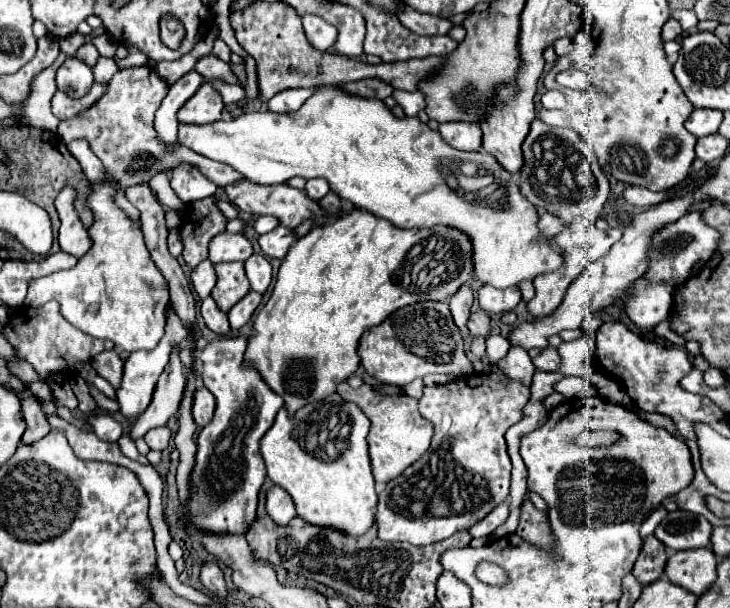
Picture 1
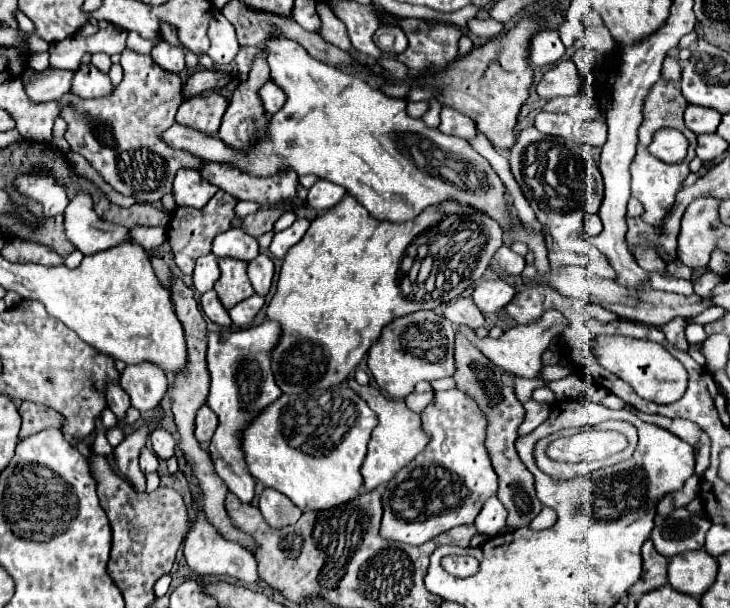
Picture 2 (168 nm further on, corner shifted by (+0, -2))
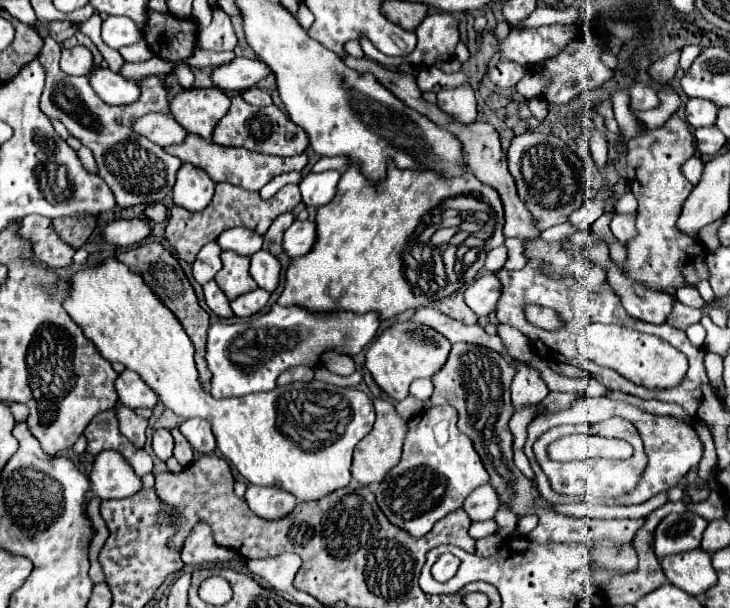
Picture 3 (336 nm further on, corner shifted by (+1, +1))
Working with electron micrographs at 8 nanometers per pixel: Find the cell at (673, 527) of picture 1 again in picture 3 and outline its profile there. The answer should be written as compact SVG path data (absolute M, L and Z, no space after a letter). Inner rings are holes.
M692 512L668 514L656 528L656 538L654 538L656 556L664 558L668 554L678 554L698 548L706 526L708 522Z

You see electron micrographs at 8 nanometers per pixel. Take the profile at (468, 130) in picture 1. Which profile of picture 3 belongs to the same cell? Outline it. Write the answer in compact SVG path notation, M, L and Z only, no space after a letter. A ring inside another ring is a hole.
M470 84L440 90L438 106L464 124L470 124L476 120L476 98Z

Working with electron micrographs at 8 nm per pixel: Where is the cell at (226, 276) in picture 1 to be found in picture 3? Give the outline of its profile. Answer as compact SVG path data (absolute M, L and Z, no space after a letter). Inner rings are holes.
M222 252L222 270L216 274L216 282L218 286L224 290L224 294L228 296L228 300L234 300L254 288L258 288L258 284L252 280L248 266L250 266L250 258L244 258L240 254L234 252Z

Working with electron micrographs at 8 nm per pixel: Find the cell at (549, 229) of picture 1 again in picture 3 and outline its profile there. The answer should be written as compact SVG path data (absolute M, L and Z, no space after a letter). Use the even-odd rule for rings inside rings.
M500 246L500 248L494 248L486 254L486 262L484 262L484 268L488 272L498 272L506 262L506 248Z

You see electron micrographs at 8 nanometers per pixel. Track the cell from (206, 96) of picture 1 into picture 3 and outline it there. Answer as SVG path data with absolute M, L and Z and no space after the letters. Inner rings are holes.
M192 88L170 100L170 114L190 134L212 138L214 126L228 112L230 98L220 88Z

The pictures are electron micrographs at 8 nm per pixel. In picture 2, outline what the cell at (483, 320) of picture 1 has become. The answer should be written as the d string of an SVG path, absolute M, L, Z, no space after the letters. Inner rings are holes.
M461 297L455 303L451 303L445 309L445 317L449 321L453 321L453 323L463 323L463 325L467 325L471 329L479 329L479 327L485 325L485 317L475 307L475 303L473 303L471 297Z

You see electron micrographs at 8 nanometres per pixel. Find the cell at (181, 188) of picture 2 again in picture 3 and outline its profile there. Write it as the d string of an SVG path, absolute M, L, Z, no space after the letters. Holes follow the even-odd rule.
M182 164L176 174L174 202L190 212L202 212L214 196L212 178L194 164Z

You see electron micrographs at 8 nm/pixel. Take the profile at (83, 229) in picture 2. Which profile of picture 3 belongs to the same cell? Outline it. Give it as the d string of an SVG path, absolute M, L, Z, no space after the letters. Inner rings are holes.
M144 218L114 220L104 228L102 238L116 244L116 246L132 246L132 244L148 238L150 232L152 232L152 224Z

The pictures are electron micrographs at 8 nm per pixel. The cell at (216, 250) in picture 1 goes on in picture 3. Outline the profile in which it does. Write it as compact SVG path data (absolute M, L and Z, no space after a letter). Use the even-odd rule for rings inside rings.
M230 228L216 240L222 250L232 250L242 256L252 256L262 248L262 236L246 228Z

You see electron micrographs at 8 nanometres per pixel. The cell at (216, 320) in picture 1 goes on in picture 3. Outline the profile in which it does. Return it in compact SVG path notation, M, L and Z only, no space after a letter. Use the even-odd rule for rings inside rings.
M210 280L206 286L204 286L204 296L206 296L206 304L208 308L216 314L216 316L222 316L222 318L232 318L232 308L230 308L230 300L226 298L226 294L220 290L220 286Z

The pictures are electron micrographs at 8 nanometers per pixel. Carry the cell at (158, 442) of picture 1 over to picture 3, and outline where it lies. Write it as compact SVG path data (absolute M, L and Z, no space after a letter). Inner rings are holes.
M156 430L152 434L152 450L154 454L160 458L160 460L168 460L172 456L172 450L174 450L174 438L168 430Z

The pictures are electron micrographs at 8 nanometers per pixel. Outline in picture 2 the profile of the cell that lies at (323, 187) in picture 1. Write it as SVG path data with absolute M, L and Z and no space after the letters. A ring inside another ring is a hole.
M319 179L311 189L309 189L309 195L307 195L307 205L315 211L327 211L331 207L335 207L345 195L345 189L335 185L335 183L329 183L329 181L323 181Z

